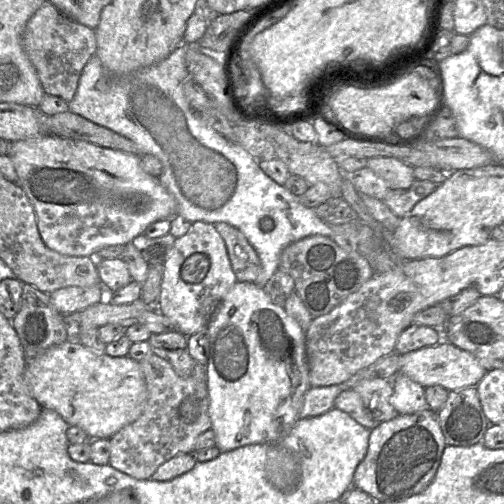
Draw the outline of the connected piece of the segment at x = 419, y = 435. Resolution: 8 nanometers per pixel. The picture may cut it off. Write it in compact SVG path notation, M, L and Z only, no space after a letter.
M427 408L413 414L399 414L370 431L368 450L354 472L353 487L371 495L378 502L400 501L421 493L433 481L446 446L437 412Z

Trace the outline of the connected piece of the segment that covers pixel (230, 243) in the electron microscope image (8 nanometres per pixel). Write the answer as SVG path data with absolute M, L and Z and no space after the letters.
M218 222L216 231L225 242L232 270L240 282L255 282L262 268L259 256L244 234L234 226Z

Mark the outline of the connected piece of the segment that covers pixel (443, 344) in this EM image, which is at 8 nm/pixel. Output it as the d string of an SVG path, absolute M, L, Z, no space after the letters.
M444 340L434 346L401 354L399 358L399 373L408 376L424 388L439 385L448 391L453 391L475 387L488 372L471 353Z

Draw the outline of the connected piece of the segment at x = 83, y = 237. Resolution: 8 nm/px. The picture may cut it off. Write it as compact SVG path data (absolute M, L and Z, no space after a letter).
M51 134L11 142L7 155L14 164L17 183L34 208L43 242L64 256L90 257L104 247L129 244L149 225L177 215L175 198L158 177L142 169L140 156Z

